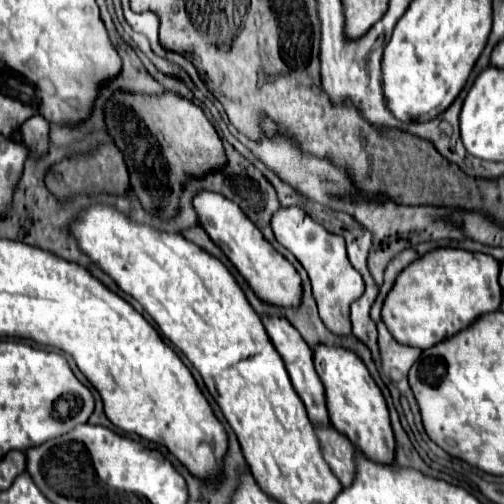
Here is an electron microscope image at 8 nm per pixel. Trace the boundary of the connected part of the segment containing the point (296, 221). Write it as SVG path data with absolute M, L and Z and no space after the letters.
M297 206L279 208L271 218L271 228L277 242L285 246L307 270L313 288L313 298L319 306L319 316L323 324L327 324L327 328L331 328L335 334L351 332L349 304L363 294L365 286L363 278L351 268L351 262L347 260L345 240L341 236L329 234L311 216L307 216L303 208Z

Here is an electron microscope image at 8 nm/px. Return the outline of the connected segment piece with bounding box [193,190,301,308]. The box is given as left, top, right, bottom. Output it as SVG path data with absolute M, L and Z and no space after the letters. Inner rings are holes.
M199 190L193 196L193 208L207 236L223 250L223 254L233 262L233 266L263 302L277 306L283 304L287 308L295 308L295 304L299 304L301 280L297 270L263 238L257 226L243 214L243 210L235 202L227 200L223 194Z

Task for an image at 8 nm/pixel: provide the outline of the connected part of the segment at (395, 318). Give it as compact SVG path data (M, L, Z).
M437 248L409 264L397 278L383 304L383 322L399 344L431 348L469 328L477 318L497 312L503 300L499 284L501 264L481 252Z

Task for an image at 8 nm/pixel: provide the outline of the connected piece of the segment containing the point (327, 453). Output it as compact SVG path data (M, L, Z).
M315 424L315 434L317 434L325 462L329 464L333 474L339 478L339 482L347 488L347 484L351 484L355 476L353 444L345 434L337 432L333 426Z

